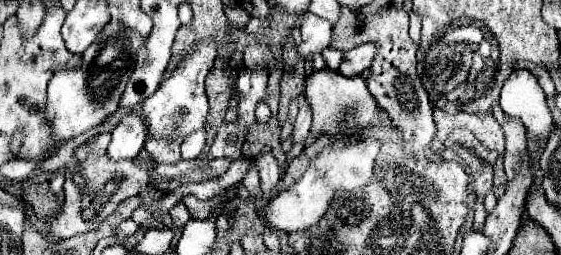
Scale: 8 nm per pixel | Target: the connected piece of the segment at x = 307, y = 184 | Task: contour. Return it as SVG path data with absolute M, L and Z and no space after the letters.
M359 140L359 142L335 142L327 146L315 160L311 160L305 174L289 188L279 192L271 202L265 206L265 220L277 230L301 230L327 212L333 196L337 192L359 190L367 186L373 178L373 166L379 152L377 140Z

